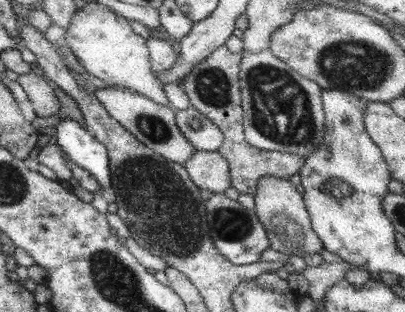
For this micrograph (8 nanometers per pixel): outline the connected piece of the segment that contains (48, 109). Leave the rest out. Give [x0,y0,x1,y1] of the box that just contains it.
[18,72,62,117]

